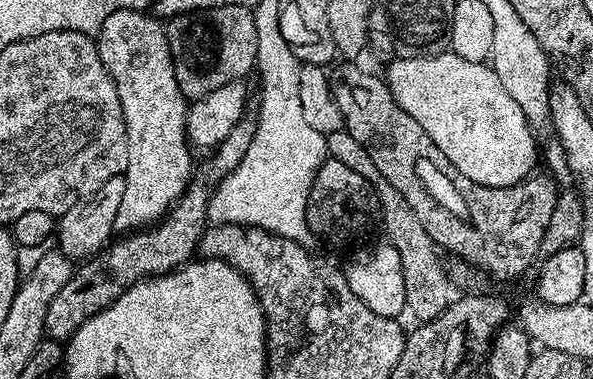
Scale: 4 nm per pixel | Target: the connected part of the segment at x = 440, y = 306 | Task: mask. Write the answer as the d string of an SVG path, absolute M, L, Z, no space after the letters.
M341 128L326 134L325 149L330 160L351 165L353 171L360 173L375 188L379 197L381 229L383 225L384 231L387 232L384 233L386 240L390 241L393 247L397 247L397 255L401 255L401 271L405 275L406 312L412 313L416 317L414 320L419 323L441 317L457 300L457 286L451 280L445 265L443 269L442 263L439 262L440 250L429 231L421 227L421 219L417 219L409 203L405 203L401 191L397 191L397 187L393 187L393 183L386 181L381 171L377 171L377 167L369 159L369 151L365 151L365 147L361 147L361 143L357 143L357 139L353 139L353 135L349 135L346 129Z

